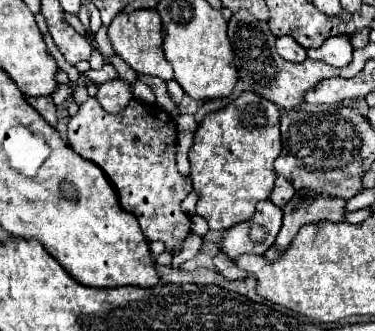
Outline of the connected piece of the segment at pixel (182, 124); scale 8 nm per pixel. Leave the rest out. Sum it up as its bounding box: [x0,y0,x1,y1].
[176,114,196,132]

